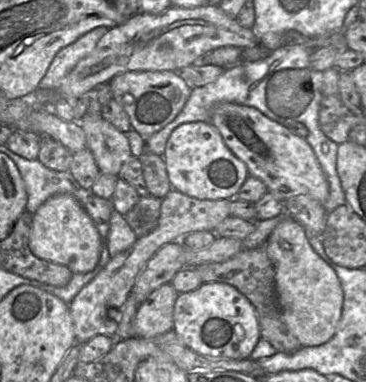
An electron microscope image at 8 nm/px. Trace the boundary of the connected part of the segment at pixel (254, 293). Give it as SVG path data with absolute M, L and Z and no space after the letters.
M261 246L253 249L243 248L240 252L238 252L233 257L224 262L207 263L199 265L197 267L185 267L185 268L196 268L196 270L198 271L198 273L202 278L203 283L209 283L209 282L227 283L229 285L234 286L242 294L244 294L256 309L258 323L259 323L260 337L269 341L271 345L278 352L294 352L302 347L299 340L290 333L290 331L288 330L287 326L285 325L282 319L281 310L277 301L277 294L275 288L275 267L273 262L267 255L266 246Z

